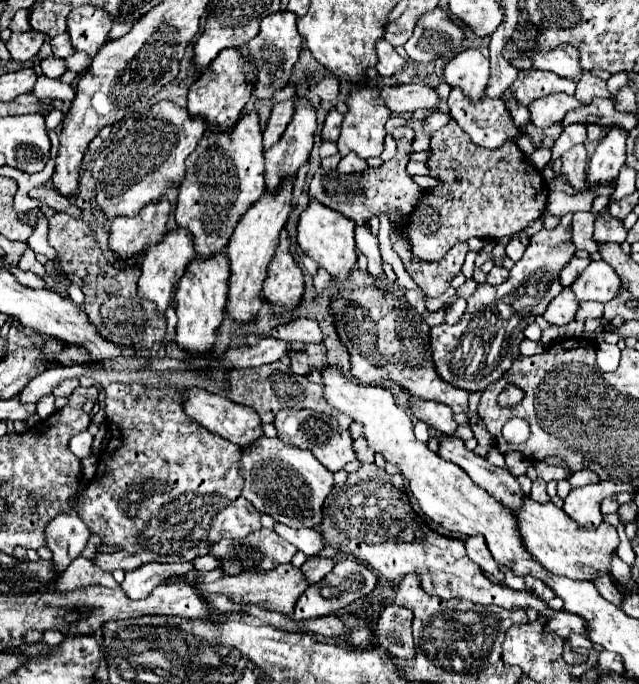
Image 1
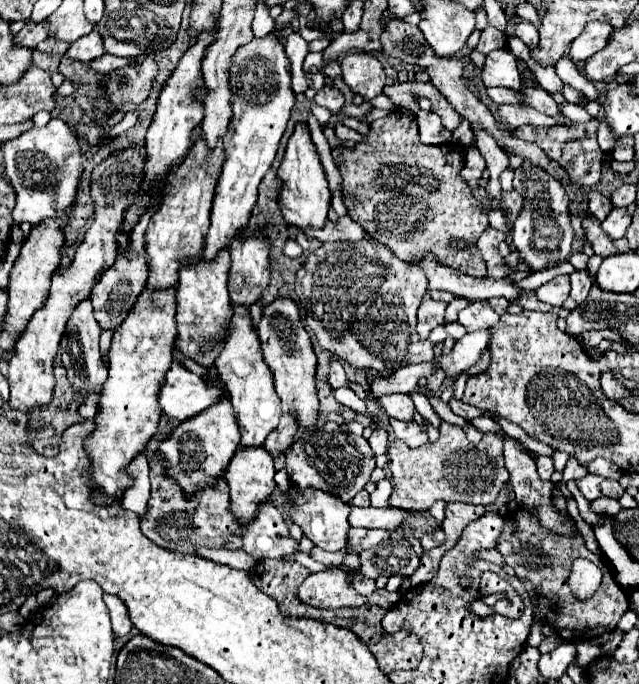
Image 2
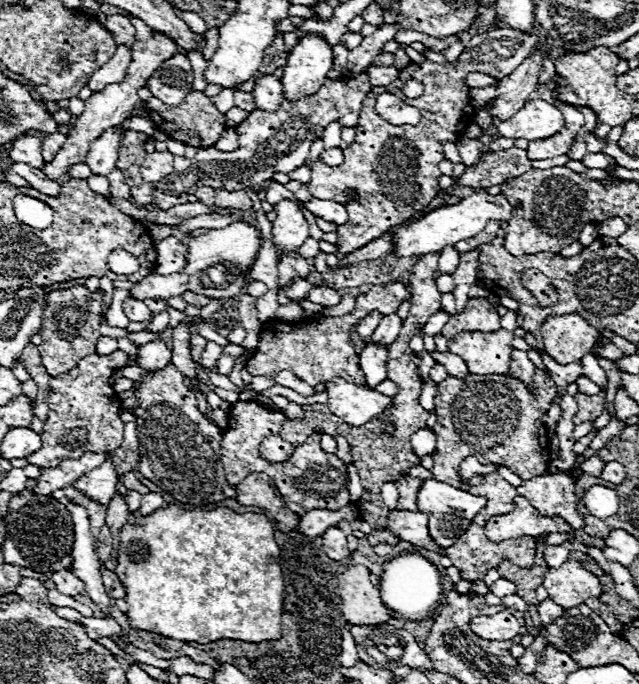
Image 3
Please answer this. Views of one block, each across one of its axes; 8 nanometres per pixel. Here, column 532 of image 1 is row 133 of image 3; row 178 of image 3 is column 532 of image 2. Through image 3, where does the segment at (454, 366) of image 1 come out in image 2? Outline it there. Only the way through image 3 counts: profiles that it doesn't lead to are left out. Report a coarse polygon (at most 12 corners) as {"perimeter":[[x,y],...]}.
{"perimeter":[[524,160],[514,246],[536,272],[570,258],[564,186]]}

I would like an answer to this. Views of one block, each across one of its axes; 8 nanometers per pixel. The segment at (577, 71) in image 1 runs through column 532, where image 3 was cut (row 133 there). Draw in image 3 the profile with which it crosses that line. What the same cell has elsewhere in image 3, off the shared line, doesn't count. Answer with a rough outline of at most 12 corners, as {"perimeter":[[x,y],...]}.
{"perimeter":[[60,132],[44,136],[44,162],[50,162],[62,148],[66,134]]}

